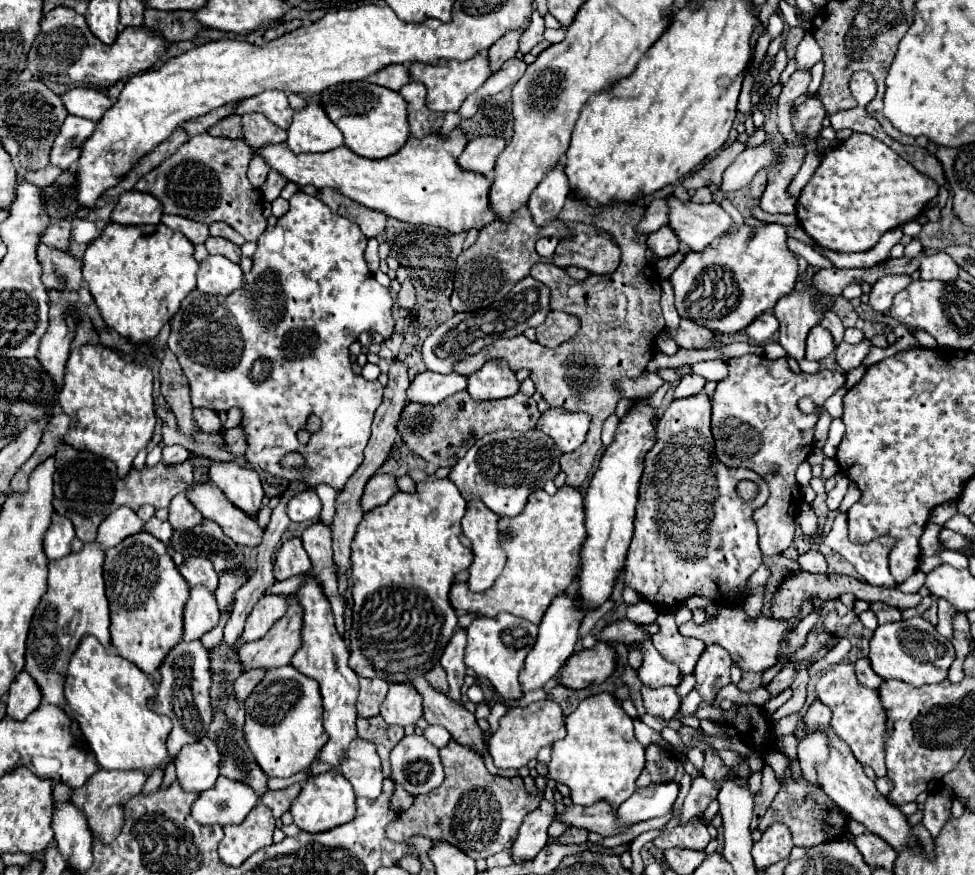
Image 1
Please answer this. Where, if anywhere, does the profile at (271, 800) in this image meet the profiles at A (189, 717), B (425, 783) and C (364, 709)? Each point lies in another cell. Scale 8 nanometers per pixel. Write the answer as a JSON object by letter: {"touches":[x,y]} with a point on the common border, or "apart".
{"A":"apart","B":"apart","C":"apart"}

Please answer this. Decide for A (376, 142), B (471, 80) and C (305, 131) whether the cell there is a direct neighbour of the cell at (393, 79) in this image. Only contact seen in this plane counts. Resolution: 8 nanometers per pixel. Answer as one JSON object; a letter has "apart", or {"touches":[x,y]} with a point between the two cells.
{"A":{"touches":[382,86]},"B":{"touches":[408,73]},"C":"apart"}

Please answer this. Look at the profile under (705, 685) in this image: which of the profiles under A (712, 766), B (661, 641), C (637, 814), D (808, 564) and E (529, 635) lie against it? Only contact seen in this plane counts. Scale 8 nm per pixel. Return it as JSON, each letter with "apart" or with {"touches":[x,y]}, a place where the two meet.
{"A":"apart","B":{"touches":[698,659]},"C":"apart","D":"apart","E":"apart"}

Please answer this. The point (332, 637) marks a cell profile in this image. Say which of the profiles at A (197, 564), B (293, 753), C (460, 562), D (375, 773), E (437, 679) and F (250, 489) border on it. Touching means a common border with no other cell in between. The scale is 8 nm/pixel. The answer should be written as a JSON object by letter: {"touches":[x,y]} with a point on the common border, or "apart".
{"A":"apart","B":{"touches":[322,704]},"C":{"touches":[348,662]},"D":{"touches":[345,751]},"E":"apart","F":"apart"}

